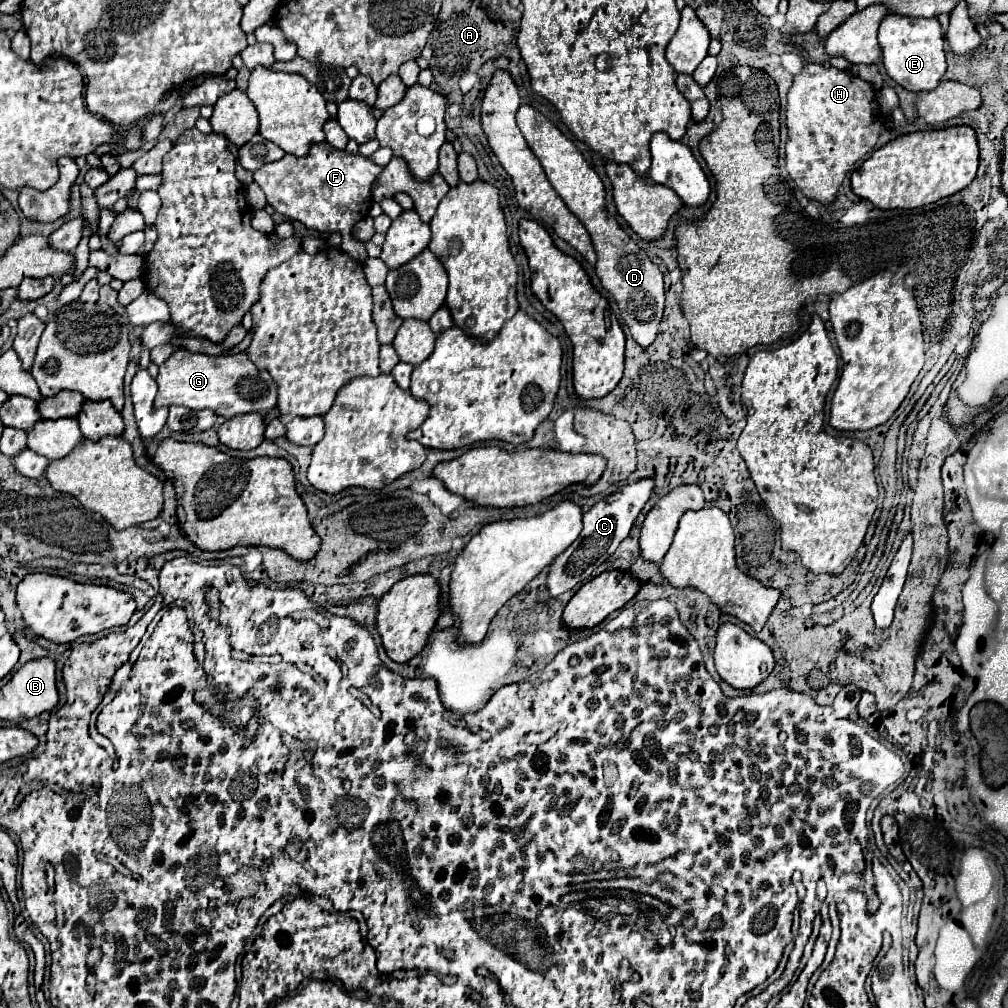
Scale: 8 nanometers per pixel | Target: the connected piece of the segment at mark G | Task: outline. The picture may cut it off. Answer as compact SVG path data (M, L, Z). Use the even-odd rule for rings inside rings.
M174 349L174 353L162 363L156 377L158 395L156 407L184 405L188 409L210 409L212 413L230 419L236 415L258 411L266 415L276 409L276 381L268 371L256 369L246 353L234 353L226 357L212 357L204 353L192 353L188 349Z

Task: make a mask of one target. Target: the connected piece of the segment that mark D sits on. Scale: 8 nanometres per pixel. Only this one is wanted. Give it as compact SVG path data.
M520 105L516 113L518 129L522 131L528 147L538 157L550 185L568 205L568 209L582 221L588 229L594 251L596 251L596 275L602 287L612 293L620 307L620 315L628 325L632 337L642 347L650 347L656 339L658 325L664 313L664 279L660 269L648 259L646 251L638 247L638 243L614 221L606 215L604 205L604 185L598 173L584 161L574 143L564 137L542 113L538 113L532 105Z

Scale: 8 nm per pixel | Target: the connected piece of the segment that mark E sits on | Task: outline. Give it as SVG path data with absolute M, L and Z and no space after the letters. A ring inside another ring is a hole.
M888 15L878 31L878 41L884 51L884 67L888 75L906 91L922 93L938 87L946 73L946 55L944 55L944 39L940 31L940 23L936 17L920 19L906 15Z

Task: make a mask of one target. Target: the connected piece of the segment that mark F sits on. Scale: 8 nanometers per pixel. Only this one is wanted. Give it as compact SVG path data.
M320 143L304 157L284 155L278 161L264 163L254 173L254 181L262 187L276 213L296 219L308 229L320 233L340 233L341 249L353 259L363 262L368 254L364 244L352 237L352 229L358 221L368 217L372 205L372 183L380 173L382 167L372 163L368 157L350 155L330 147L328 143Z

